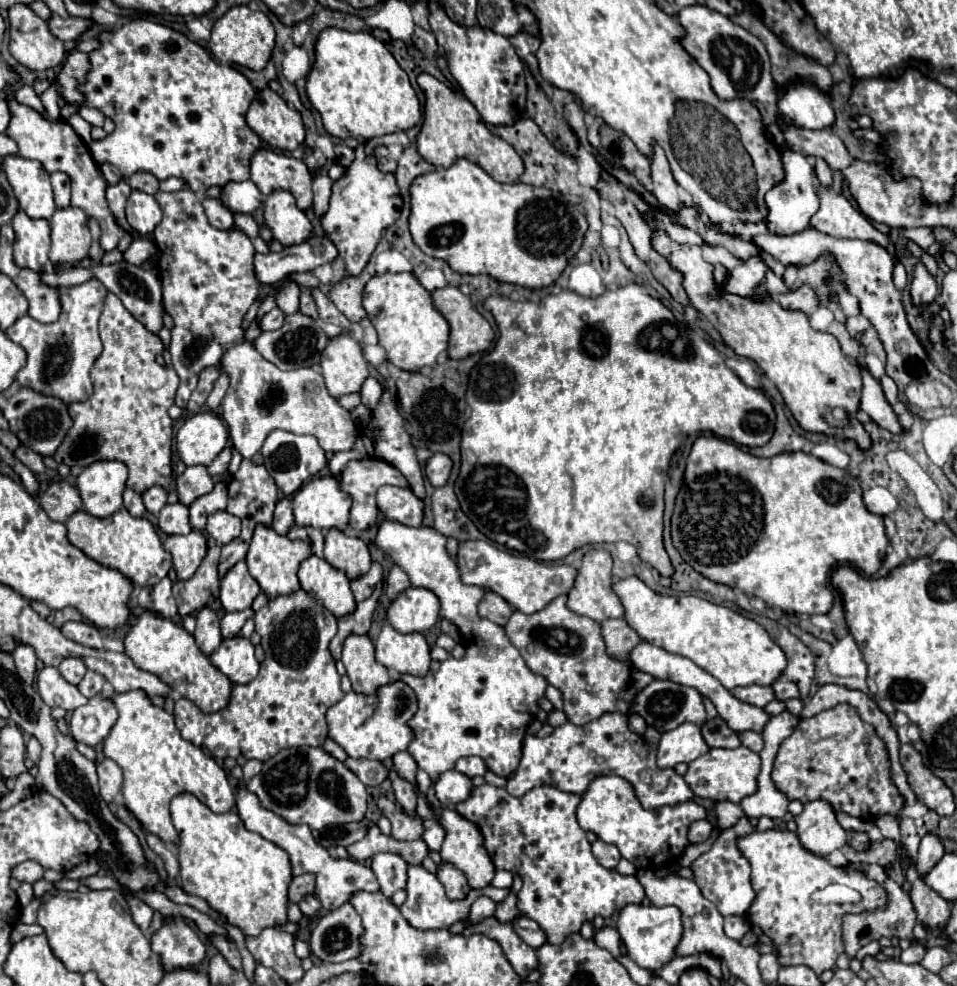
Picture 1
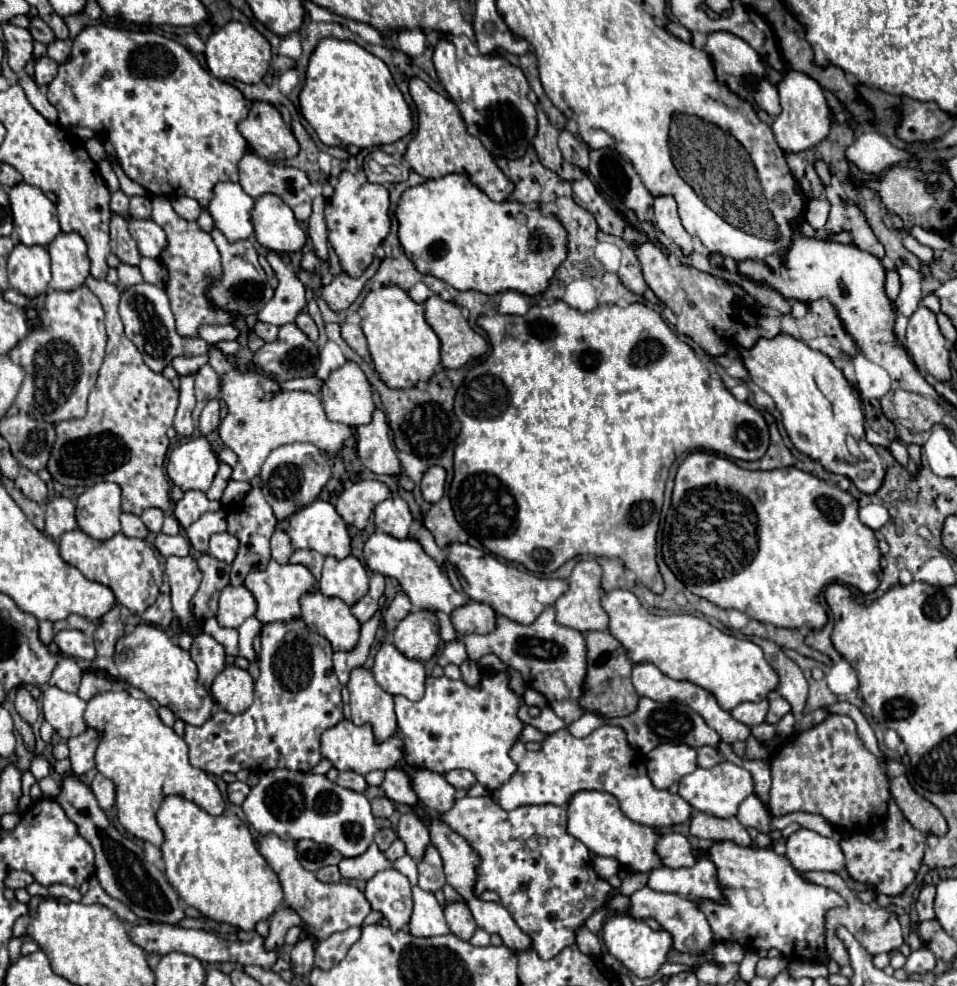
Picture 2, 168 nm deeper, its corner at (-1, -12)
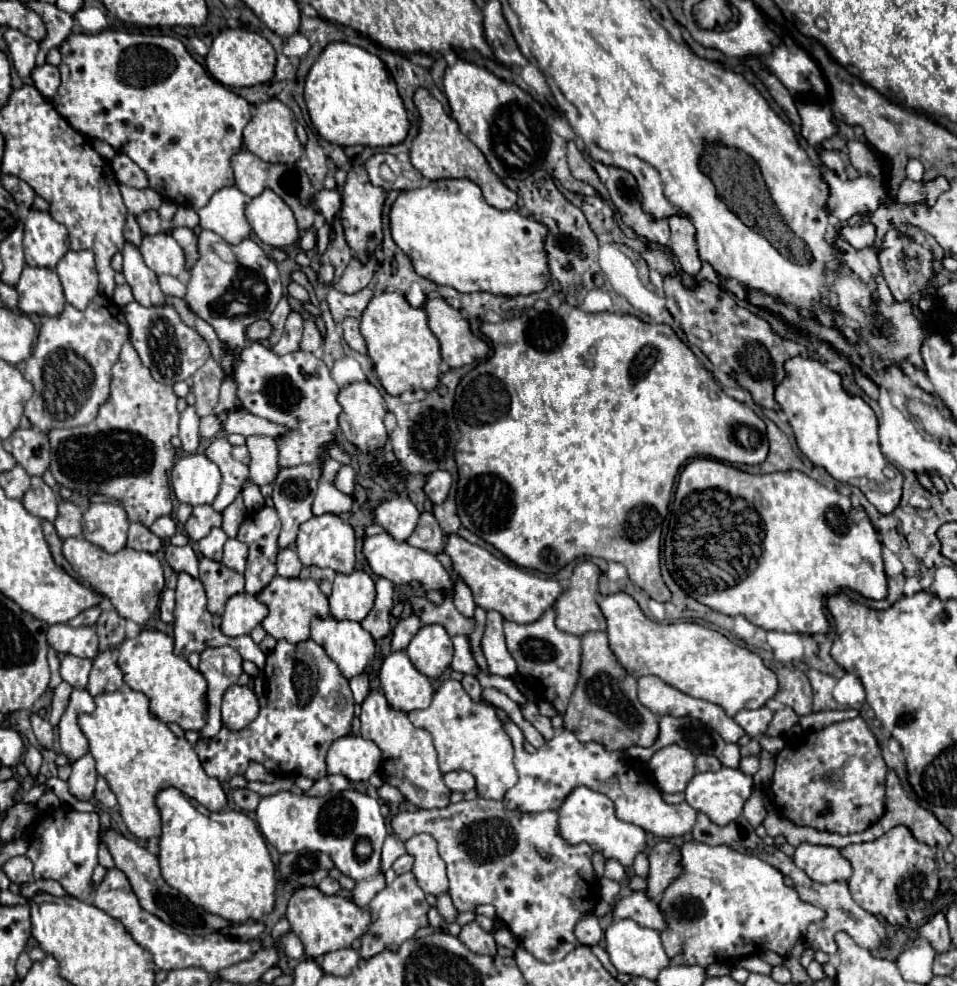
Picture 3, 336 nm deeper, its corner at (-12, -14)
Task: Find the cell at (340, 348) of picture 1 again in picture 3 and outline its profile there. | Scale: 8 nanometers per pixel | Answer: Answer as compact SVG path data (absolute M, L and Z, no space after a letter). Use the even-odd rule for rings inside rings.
M368 380L354 382L348 388L340 390L338 404L342 406L342 412L338 416L338 424L340 424L340 430L346 436L346 440L350 444L354 444L358 450L362 450L364 454L382 450L386 440L388 440L388 434L384 428L386 406L384 406L384 400L382 400L382 394L378 392L378 388L372 386Z

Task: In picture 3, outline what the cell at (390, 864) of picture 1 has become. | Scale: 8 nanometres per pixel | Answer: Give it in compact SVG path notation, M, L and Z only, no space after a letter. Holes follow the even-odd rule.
M406 872L402 876L396 876L396 880L392 884L388 884L382 892L378 892L378 896L368 904L368 912L370 912L372 922L362 936L362 946L358 950L360 958L368 960L384 950L396 952L402 942L414 938L418 928L428 926L428 908L430 906L426 902L426 894L418 888L414 874Z

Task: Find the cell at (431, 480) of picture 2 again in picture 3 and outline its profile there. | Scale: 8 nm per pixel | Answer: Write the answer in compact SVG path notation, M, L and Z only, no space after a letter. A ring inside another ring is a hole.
M432 472L432 474L426 478L424 494L428 496L428 500L430 500L432 504L442 504L442 502L446 500L446 496L448 496L450 484L452 484L450 472Z

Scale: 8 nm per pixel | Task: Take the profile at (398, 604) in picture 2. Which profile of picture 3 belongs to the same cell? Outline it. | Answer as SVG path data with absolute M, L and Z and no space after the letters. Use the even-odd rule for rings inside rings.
M408 616L408 618L402 618L394 632L392 632L392 652L396 650L406 650L406 646L410 644L412 636L422 628L422 622L416 618L416 616Z

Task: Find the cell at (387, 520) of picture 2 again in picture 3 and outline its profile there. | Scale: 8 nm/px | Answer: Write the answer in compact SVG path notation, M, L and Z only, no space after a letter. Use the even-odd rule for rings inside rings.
M404 496L380 500L374 506L372 514L374 514L374 522L380 524L398 542L406 542L410 538L420 516L416 506Z

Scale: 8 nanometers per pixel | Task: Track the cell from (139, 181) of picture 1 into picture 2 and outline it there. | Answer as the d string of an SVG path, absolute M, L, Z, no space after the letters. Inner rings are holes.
M133 196L129 206L131 218L149 218L151 216L151 198L149 196Z

